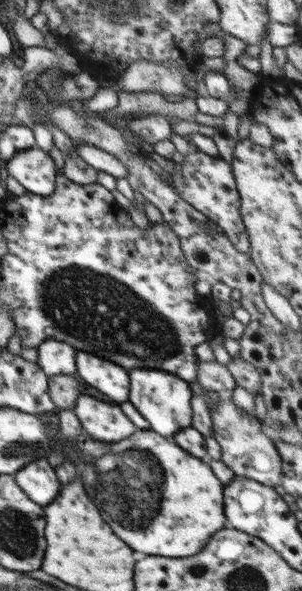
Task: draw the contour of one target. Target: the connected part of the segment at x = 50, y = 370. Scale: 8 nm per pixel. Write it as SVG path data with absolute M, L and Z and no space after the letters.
M48 338L36 349L38 352L37 364L48 377L75 372L75 350L69 344Z

